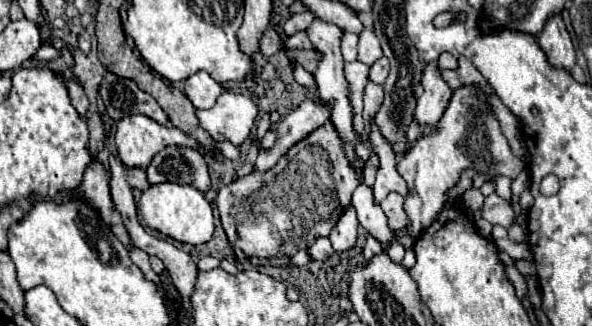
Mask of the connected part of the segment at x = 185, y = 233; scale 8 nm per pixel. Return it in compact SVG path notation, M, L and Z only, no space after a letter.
M163 182L163 184L153 184L149 186L141 200L139 200L139 210L141 210L141 216L143 216L143 222L173 238L173 240L179 240L179 242L185 242L185 244L205 244L211 240L213 236L213 210L209 206L209 202L205 200L205 196L195 190L193 186L181 186L181 184L173 184L173 182Z

